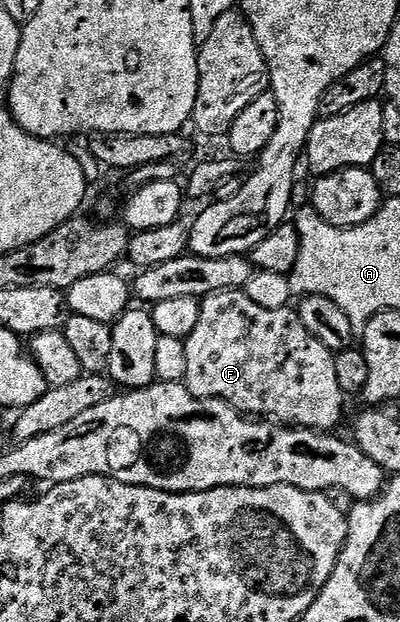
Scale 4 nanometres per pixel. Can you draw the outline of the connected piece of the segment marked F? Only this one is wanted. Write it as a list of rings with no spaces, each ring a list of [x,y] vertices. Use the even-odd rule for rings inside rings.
[[[227,289],[201,300],[198,323],[183,342],[186,351],[183,384],[187,385],[193,397],[218,399],[241,415],[271,419],[284,427],[332,431],[344,417],[346,398],[338,387],[334,372],[336,354],[326,347],[326,343],[318,343],[318,339],[306,331],[295,308],[258,307],[258,303],[245,295],[243,289]]]

